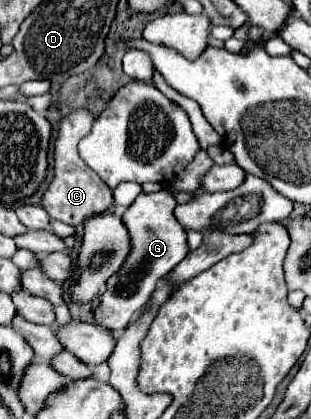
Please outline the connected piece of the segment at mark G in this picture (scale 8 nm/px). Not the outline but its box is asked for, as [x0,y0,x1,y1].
[94,190,186,332]

